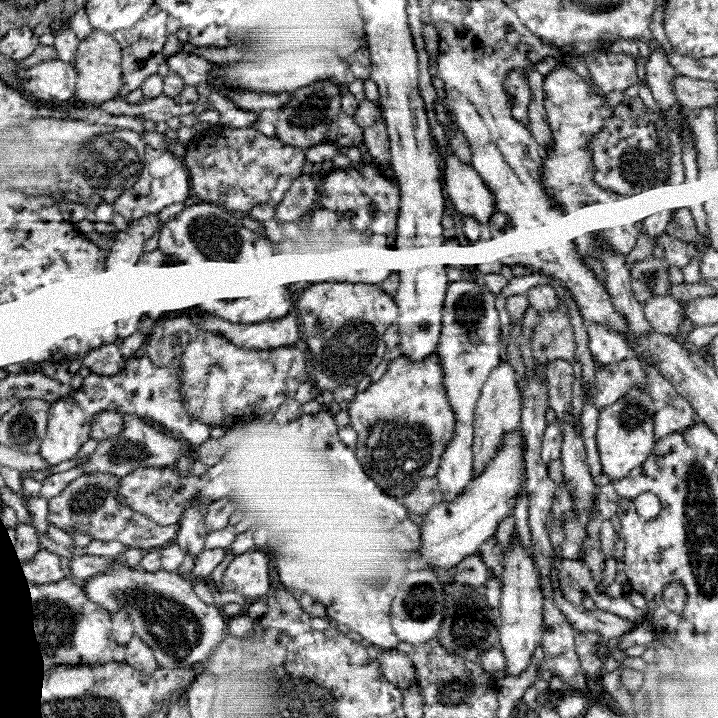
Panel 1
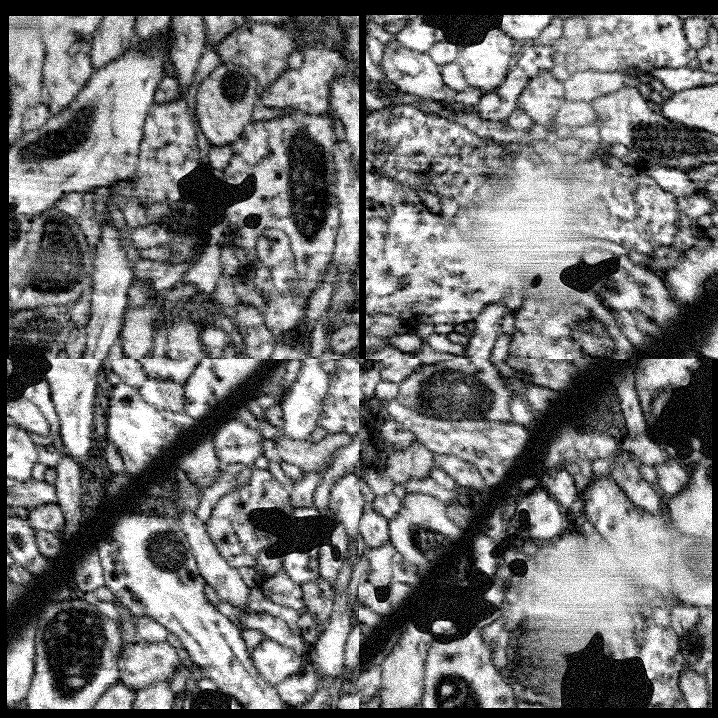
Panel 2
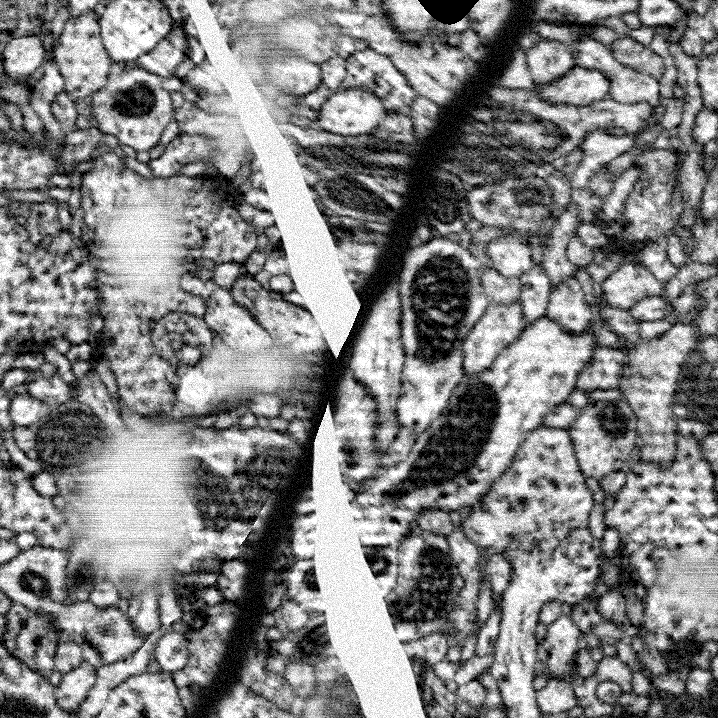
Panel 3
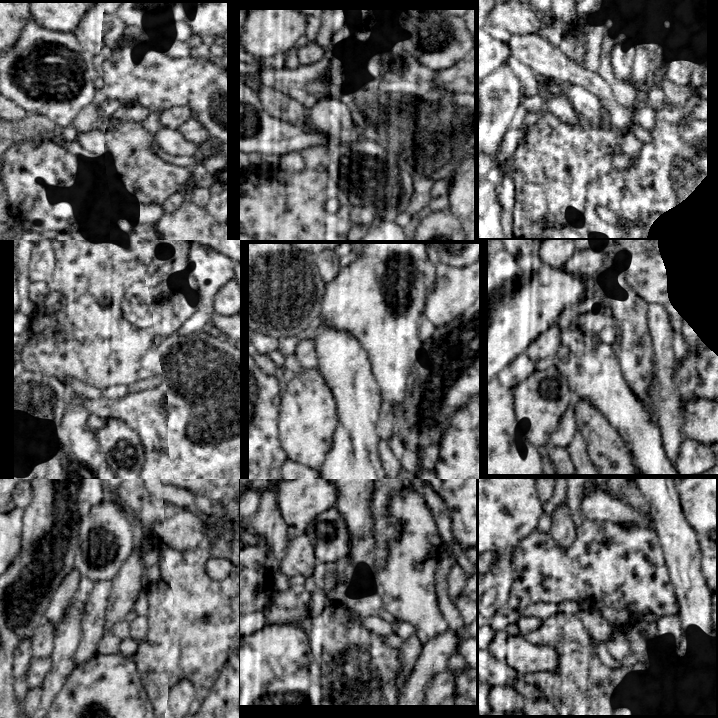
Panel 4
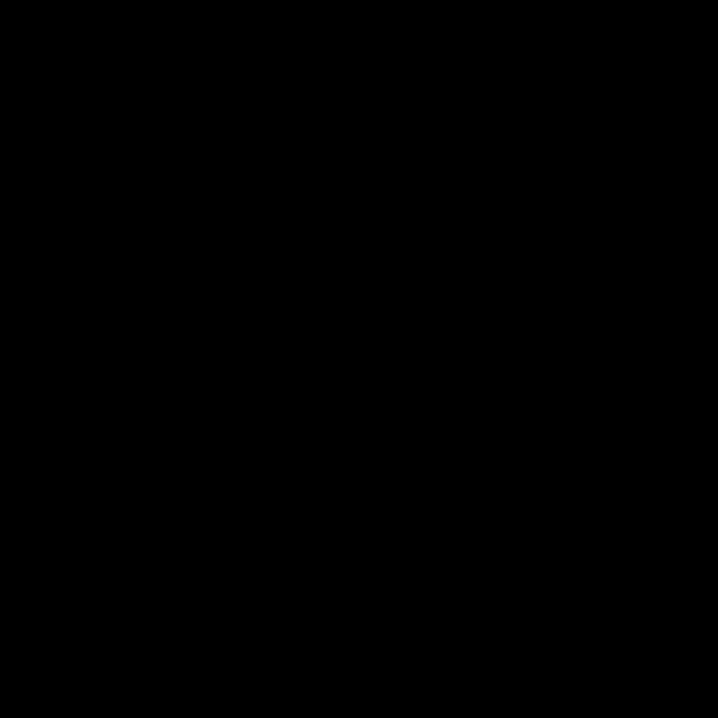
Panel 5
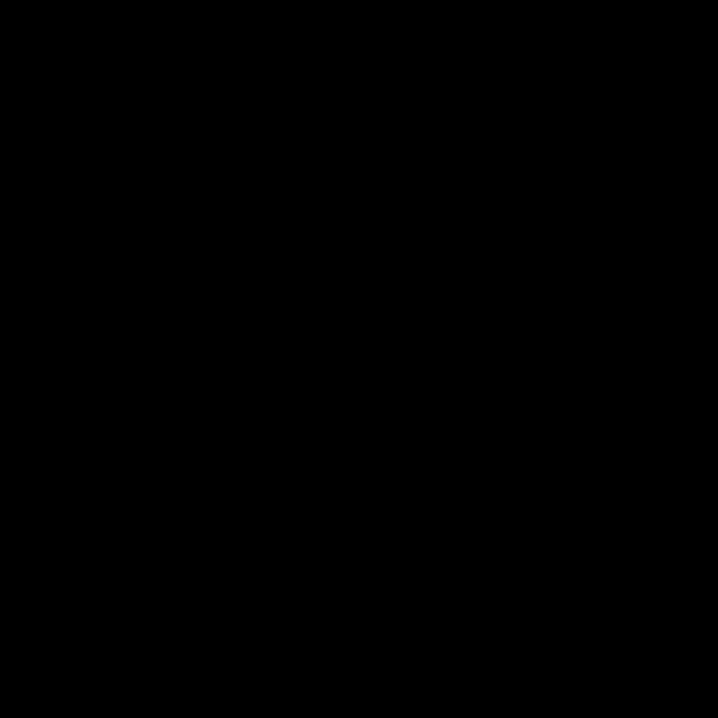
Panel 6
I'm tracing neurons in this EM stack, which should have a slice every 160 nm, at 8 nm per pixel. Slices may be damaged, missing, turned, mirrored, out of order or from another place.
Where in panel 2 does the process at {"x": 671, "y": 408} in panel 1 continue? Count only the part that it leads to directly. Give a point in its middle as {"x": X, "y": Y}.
{"x": 308, "y": 90}

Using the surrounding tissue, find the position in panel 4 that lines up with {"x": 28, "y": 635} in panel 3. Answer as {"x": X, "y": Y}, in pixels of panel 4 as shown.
{"x": 5, "y": 606}

